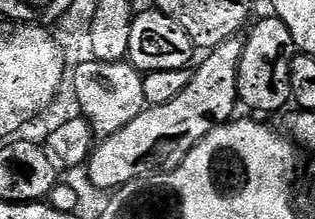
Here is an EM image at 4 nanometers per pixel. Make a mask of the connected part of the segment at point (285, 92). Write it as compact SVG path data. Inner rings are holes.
M267 16L256 22L249 27L250 35L245 35L244 38L244 52L240 56L240 72L238 73L238 96L241 105L247 106L250 110L282 112L287 109L291 101L290 77L292 76L292 60L296 53L292 32L288 32L285 24L273 16Z

